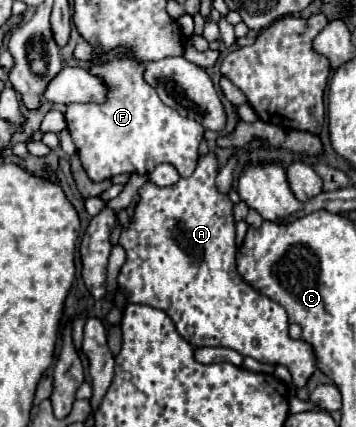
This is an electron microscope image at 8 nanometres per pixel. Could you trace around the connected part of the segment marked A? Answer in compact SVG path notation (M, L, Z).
M208 152L198 158L198 166L192 176L180 178L176 184L160 188L146 182L138 190L138 204L130 218L130 224L122 228L120 246L126 250L126 262L118 274L118 286L128 302L148 304L166 312L176 332L192 346L224 346L250 356L262 364L282 364L292 374L292 388L300 388L308 382L316 370L316 358L310 344L292 340L288 336L286 310L248 286L236 272L236 220L232 214L232 200L216 188L218 158Z

